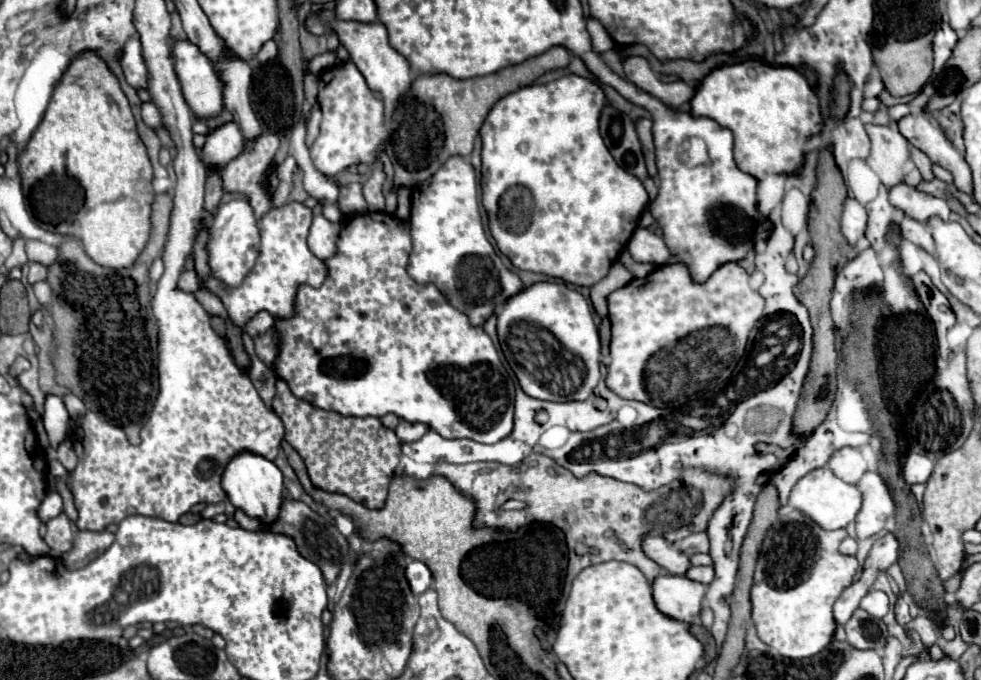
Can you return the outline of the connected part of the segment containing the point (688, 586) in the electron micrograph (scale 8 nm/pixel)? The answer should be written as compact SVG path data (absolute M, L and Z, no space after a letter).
M660 575L654 579L652 589L656 593L656 607L666 617L688 625L700 617L706 585L690 581L686 577Z

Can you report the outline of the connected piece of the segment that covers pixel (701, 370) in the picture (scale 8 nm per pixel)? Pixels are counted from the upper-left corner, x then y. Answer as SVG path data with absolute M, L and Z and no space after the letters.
M670 263L654 269L644 279L632 279L626 287L608 295L608 317L612 323L610 365L606 385L624 399L642 401L668 409L684 399L692 399L726 383L742 359L748 335L762 317L764 299L750 287L750 275L740 263L720 265L708 281L696 283L684 263Z

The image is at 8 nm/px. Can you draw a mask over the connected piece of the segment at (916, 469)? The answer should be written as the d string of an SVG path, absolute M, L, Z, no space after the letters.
M910 453L906 463L904 463L902 475L904 475L906 483L926 483L932 469L934 469L934 463L926 455Z

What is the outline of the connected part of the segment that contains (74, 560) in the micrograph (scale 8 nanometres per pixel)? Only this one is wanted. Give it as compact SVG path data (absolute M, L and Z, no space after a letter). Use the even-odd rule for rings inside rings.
M78 531L76 537L74 537L74 545L76 547L70 553L62 555L62 563L70 571L82 569L92 559L96 559L106 547L110 547L110 543L114 543L114 535L110 531L102 531L102 533ZM96 545L104 545L104 547L96 547Z

